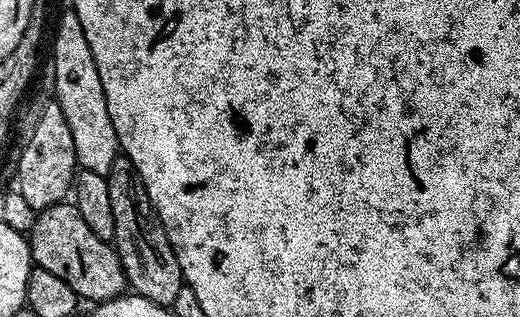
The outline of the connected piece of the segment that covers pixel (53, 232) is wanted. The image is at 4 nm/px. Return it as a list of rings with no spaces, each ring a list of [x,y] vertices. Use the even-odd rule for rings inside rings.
[[[62,202],[40,209],[27,233],[27,239],[34,265],[63,278],[63,282],[67,282],[67,286],[71,286],[82,301],[110,300],[126,291],[123,266],[116,248],[110,241],[99,238],[99,234],[95,234],[95,230],[83,222],[83,214],[79,214],[72,203]]]

